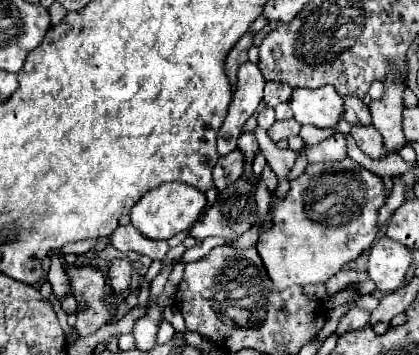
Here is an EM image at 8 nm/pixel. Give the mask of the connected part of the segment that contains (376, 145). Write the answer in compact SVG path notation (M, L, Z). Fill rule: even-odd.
M363 124L351 126L351 136L355 138L357 146L359 146L369 158L377 158L377 160L381 160L383 156L387 156L385 150L383 150L381 134L379 134L373 126L363 126Z

